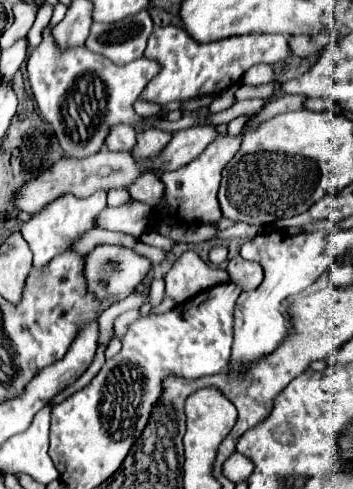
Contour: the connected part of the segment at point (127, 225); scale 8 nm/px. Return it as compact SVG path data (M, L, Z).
M129 200L117 208L105 208L99 214L99 220L95 220L97 228L113 230L113 232L125 232L135 238L143 234L147 228L147 214L151 212L149 204L141 204L137 200Z

